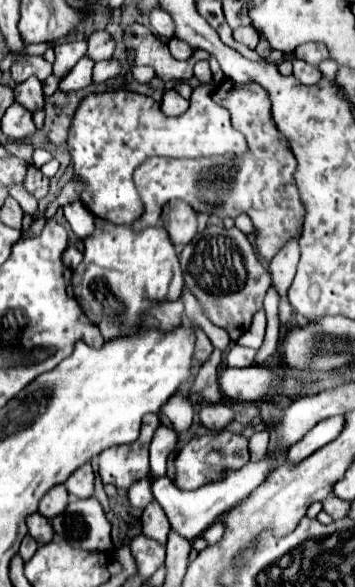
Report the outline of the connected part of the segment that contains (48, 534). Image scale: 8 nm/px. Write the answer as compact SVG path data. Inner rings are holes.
M39 512L37 514L31 514L27 518L27 526L29 526L29 534L37 540L39 546L47 544L53 540L53 528L51 528L51 522L47 518L43 518Z

